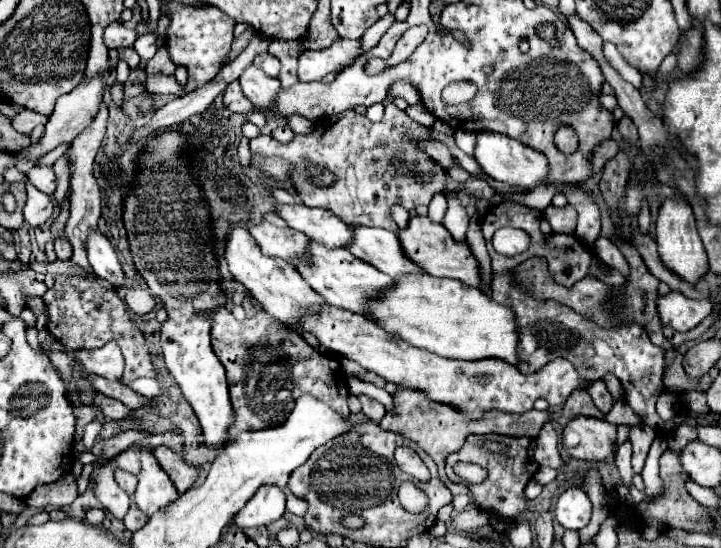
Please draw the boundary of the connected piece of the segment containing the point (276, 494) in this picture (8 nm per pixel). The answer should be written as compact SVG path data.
M275 484L259 486L259 492L245 504L239 516L233 518L237 528L251 528L251 526L269 526L279 520L285 512L285 492Z

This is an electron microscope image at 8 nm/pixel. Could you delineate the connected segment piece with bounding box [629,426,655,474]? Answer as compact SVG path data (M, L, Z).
M631 428L631 444L633 444L633 470L639 474L645 466L645 458L649 452L649 446L655 438L655 432L651 428Z

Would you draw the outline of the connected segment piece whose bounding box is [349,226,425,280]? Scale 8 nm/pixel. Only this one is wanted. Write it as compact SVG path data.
M351 226L351 230L355 234L355 242L349 246L349 252L355 254L355 258L375 266L395 280L405 274L425 274L423 268L417 268L415 262L407 260L397 232L361 226Z

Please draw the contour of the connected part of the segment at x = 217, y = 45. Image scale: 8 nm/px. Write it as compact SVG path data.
M171 2L169 6L161 8L161 12L171 16L171 26L167 30L167 50L173 64L187 68L189 78L185 84L185 92L189 94L199 86L207 84L209 80L213 80L221 70L221 66L225 64L225 60L229 58L235 20L231 20L219 8L213 6L191 8L191 6Z

